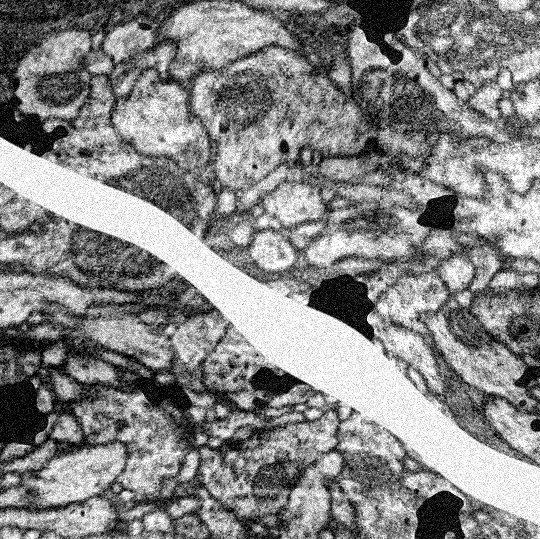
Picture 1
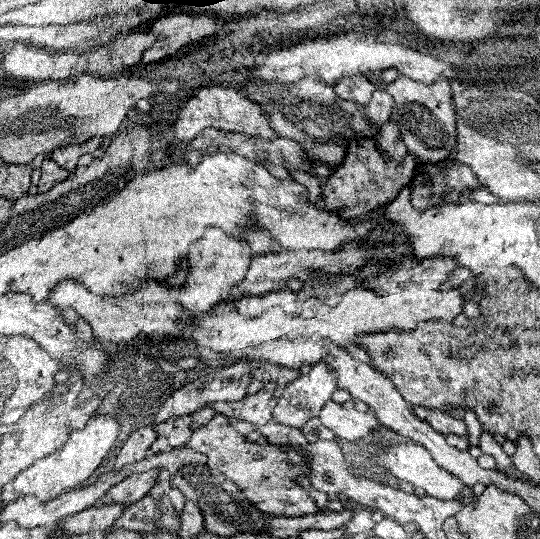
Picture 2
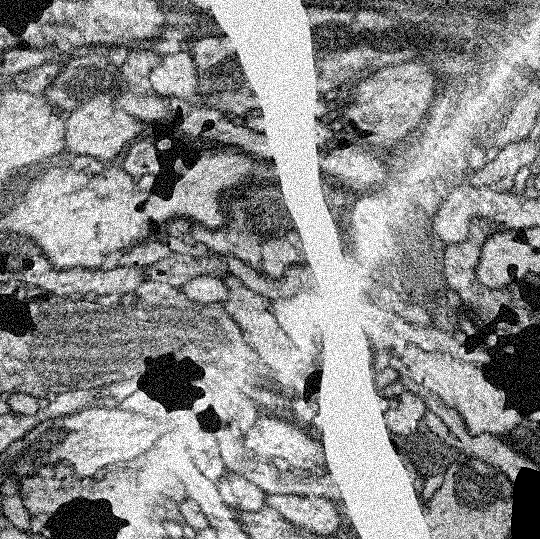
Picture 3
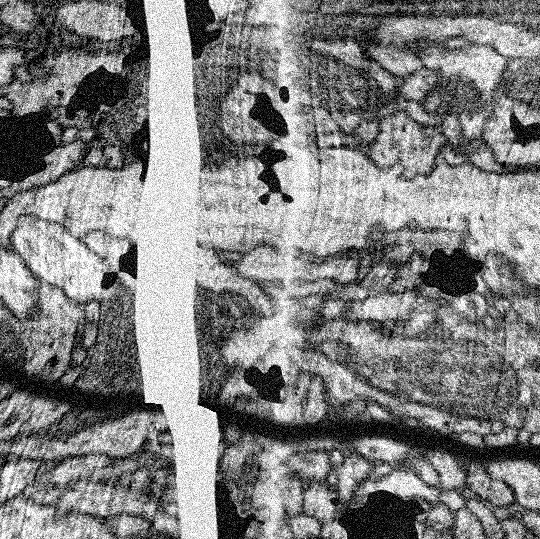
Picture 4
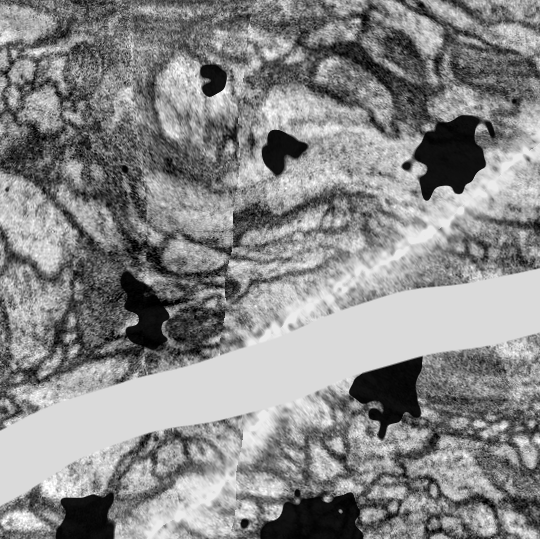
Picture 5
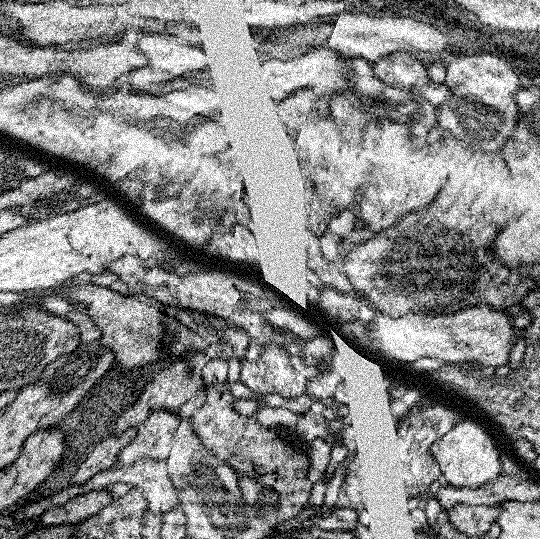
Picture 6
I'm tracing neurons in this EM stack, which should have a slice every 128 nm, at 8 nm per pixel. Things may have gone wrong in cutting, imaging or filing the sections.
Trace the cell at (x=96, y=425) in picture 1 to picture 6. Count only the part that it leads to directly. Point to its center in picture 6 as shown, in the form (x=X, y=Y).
(x=407, y=460)

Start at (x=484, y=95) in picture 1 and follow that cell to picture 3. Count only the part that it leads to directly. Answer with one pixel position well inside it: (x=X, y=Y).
(x=499, y=175)

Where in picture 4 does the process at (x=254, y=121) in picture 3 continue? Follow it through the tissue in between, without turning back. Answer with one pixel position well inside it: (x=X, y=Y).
(x=317, y=121)

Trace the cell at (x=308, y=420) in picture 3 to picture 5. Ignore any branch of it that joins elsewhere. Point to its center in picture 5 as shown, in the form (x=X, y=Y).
(x=201, y=454)

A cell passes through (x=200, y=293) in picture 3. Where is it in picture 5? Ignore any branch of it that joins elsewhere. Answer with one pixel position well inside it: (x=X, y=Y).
(x=176, y=323)

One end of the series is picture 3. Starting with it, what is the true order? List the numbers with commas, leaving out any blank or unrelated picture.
3, 5, 4, 2, 6, 1

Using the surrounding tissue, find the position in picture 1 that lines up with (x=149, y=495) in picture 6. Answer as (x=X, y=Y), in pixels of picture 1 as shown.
(x=353, y=462)

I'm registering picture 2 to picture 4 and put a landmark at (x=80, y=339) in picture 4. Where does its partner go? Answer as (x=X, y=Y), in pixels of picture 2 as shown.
(x=71, y=352)

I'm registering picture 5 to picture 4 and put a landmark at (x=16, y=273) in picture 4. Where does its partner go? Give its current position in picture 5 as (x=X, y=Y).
(x=7, y=257)

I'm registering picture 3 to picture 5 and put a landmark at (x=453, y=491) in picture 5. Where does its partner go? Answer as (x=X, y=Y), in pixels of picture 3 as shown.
(x=78, y=470)

